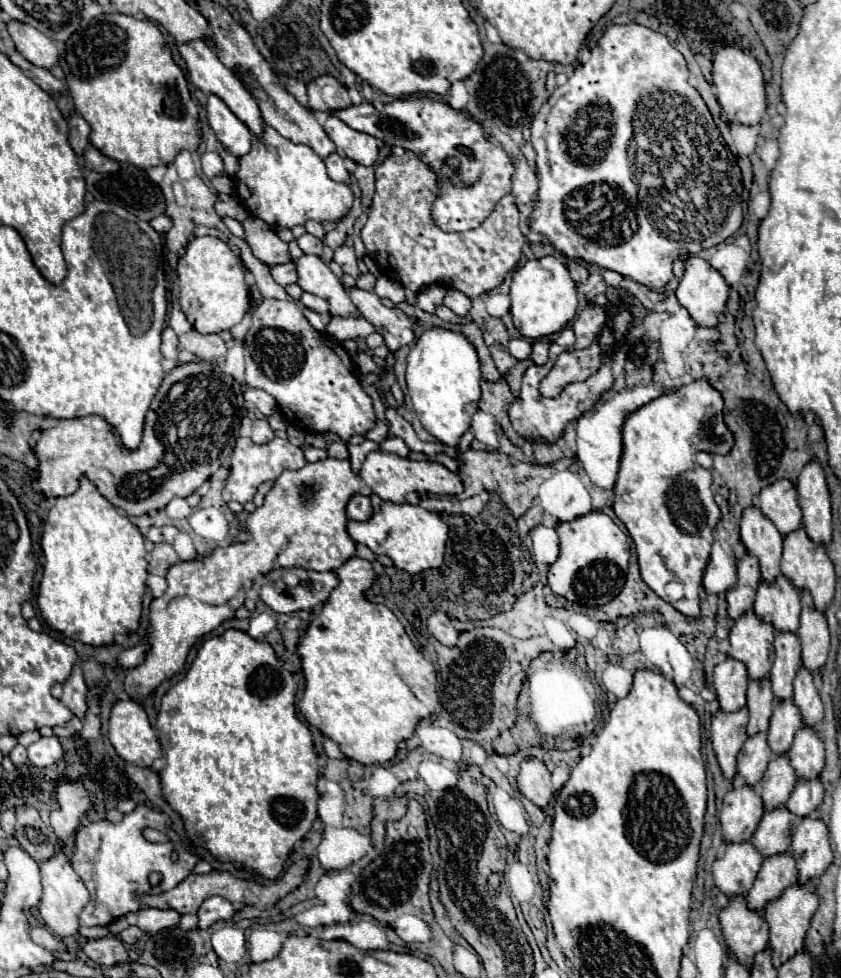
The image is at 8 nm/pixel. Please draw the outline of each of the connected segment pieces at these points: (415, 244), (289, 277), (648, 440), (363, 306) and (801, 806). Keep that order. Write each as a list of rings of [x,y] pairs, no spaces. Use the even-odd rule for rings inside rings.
[[[388,155],[376,167],[372,211],[360,231],[380,273],[402,283],[408,303],[412,305],[416,293],[434,283],[460,289],[468,297],[492,291],[516,267],[522,245],[526,243],[526,237],[518,227],[518,207],[510,193],[494,205],[494,211],[480,227],[462,233],[448,233],[434,225],[432,205],[438,199],[438,193],[440,185],[434,169],[430,169],[418,155]]]
[[[292,261],[286,263],[286,265],[274,265],[274,267],[270,267],[270,275],[282,287],[298,281],[298,275],[296,275],[296,269],[294,269],[294,263]]]
[[[704,379],[694,381],[686,387],[680,387],[674,395],[658,397],[656,401],[646,403],[626,417],[622,429],[622,461],[618,479],[614,485],[614,503],[612,509],[616,517],[626,525],[638,553],[640,573],[644,583],[664,601],[668,601],[674,609],[688,617],[700,617],[700,589],[702,575],[708,565],[710,547],[712,547],[712,527],[720,521],[720,509],[714,501],[714,493],[710,489],[712,475],[708,469],[696,463],[696,453],[702,449],[720,449],[722,437],[716,433],[724,433],[724,449],[734,445],[734,437],[722,421],[722,397],[716,389],[712,389]],[[668,583],[678,583],[682,587],[682,595],[674,599],[668,591]]]
[[[346,287],[346,293],[350,295],[352,303],[360,311],[360,315],[374,325],[376,333],[384,337],[384,343],[390,351],[400,349],[402,345],[412,343],[414,331],[412,331],[412,319],[398,317],[396,309],[388,309],[380,303],[380,297],[374,291],[364,291],[358,287]]]
[[[818,777],[814,781],[798,779],[786,807],[798,817],[804,817],[814,813],[814,809],[822,803],[822,797],[824,797],[824,783]]]

